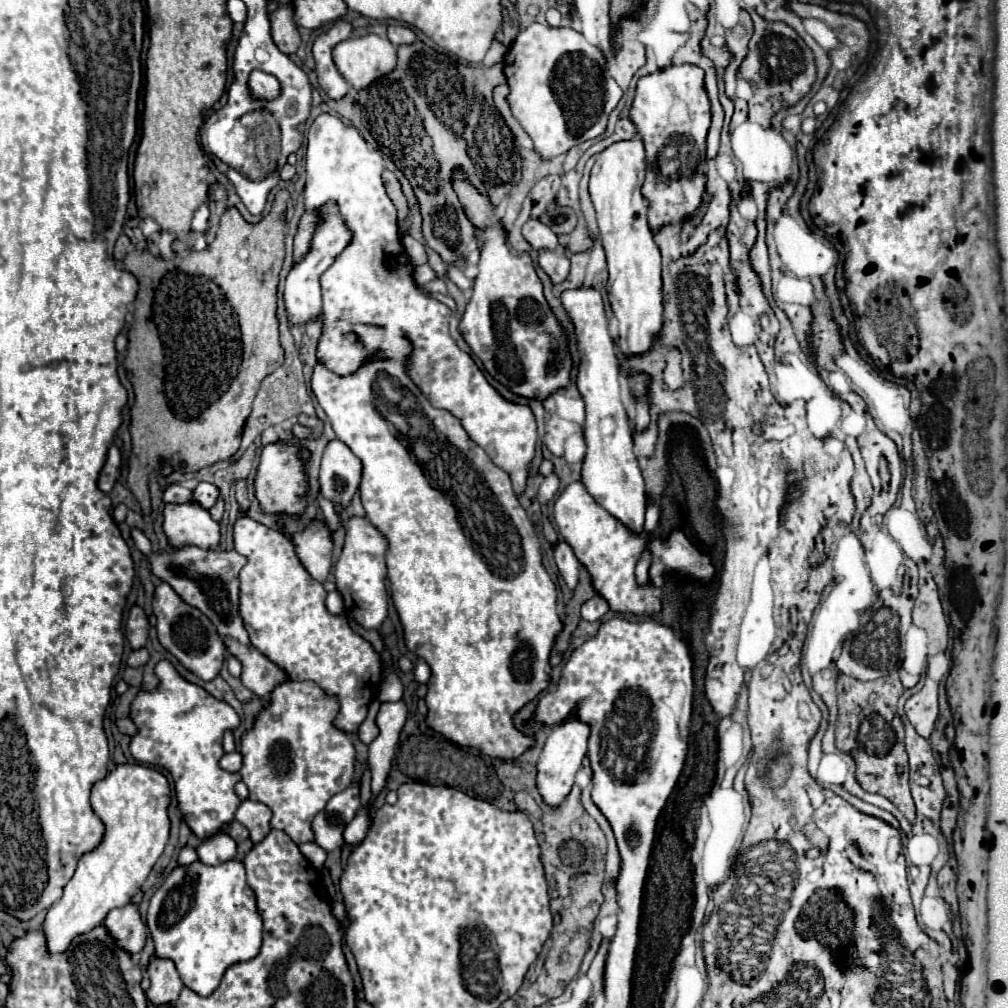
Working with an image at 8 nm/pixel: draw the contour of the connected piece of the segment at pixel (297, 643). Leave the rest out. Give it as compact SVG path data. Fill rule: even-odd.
M243 516L233 526L235 550L247 558L247 564L239 572L239 614L243 626L251 638L251 644L267 656L273 664L277 664L289 680L313 680L327 696L335 696L339 702L339 714L335 718L335 728L357 734L359 724L367 716L367 706L375 698L381 684L381 656L379 652L353 628L349 626L347 616L331 614L325 608L325 588L315 582L307 570L301 566L299 558L293 552L291 542L279 532Z

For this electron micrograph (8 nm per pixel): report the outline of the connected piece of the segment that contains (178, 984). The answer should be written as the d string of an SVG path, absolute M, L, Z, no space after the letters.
M153 956L147 974L151 980L147 1000L155 1006L171 1006L183 990L183 982L175 970L175 964L171 960L159 960Z

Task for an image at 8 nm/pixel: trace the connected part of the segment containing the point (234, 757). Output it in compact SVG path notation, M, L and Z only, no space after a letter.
M239 752L225 754L225 756L221 758L221 768L227 770L227 772L239 772L239 770L241 770L241 754L239 754Z

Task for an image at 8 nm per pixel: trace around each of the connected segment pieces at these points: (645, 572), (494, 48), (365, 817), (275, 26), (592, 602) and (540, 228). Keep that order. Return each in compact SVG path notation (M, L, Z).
M645 550L645 552L641 554L641 560L637 562L637 568L635 568L635 580L639 582L639 586L643 586L643 584L647 582L647 578L649 578L649 566L651 566L651 560L653 560L651 552Z
M493 40L493 44L491 44L487 56L483 58L483 64L485 64L485 66L493 66L493 64L497 64L497 62L503 62L505 52L507 52L507 48L503 46L503 42Z
M361 808L361 810L357 812L357 816L353 818L353 822L349 822L347 828L345 828L345 832L343 832L345 842L347 842L347 844L359 844L359 842L365 838L369 826L371 826L371 816L369 816L367 810Z
M282 5L269 14L269 21L271 38L275 46L287 56L295 54L295 50L301 44L301 36L293 22L293 10L289 6Z
M593 596L589 600L585 600L581 604L581 618L583 620L589 620L589 622L595 622L595 620L601 620L605 614L609 612L609 604L603 596Z
M529 220L529 222L523 224L523 238L535 250L541 250L541 248L555 250L557 248L557 234L539 220Z

